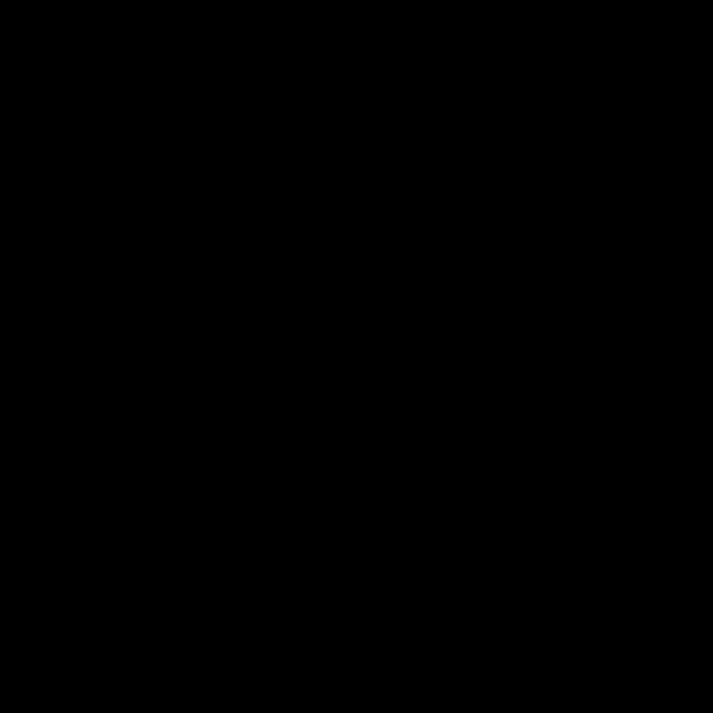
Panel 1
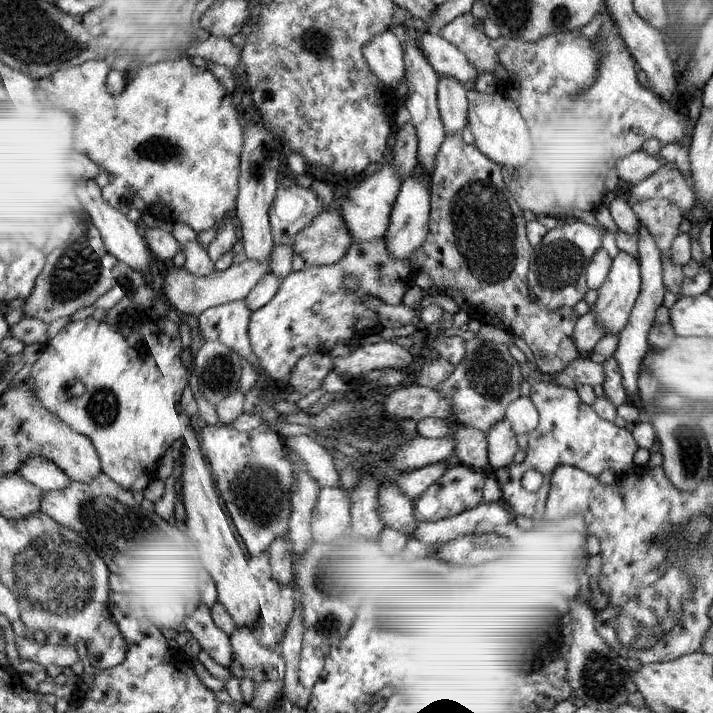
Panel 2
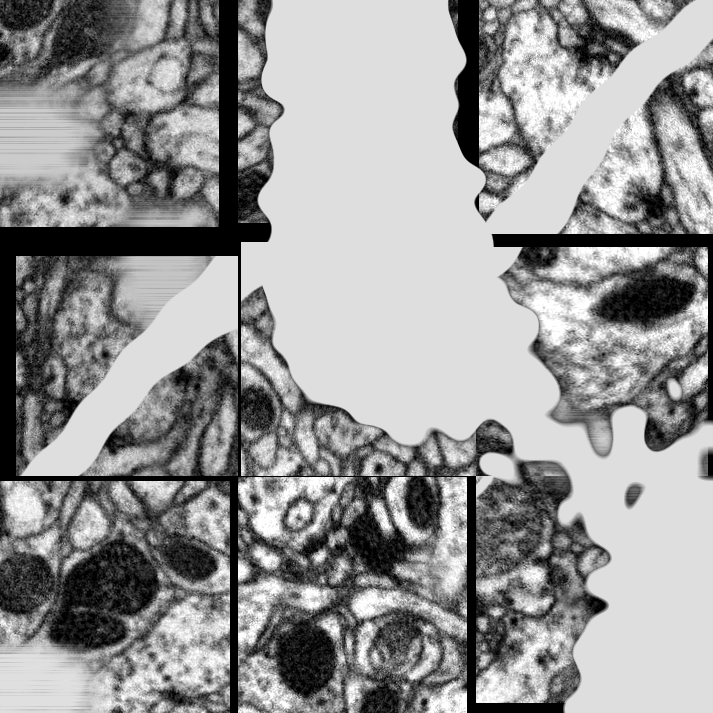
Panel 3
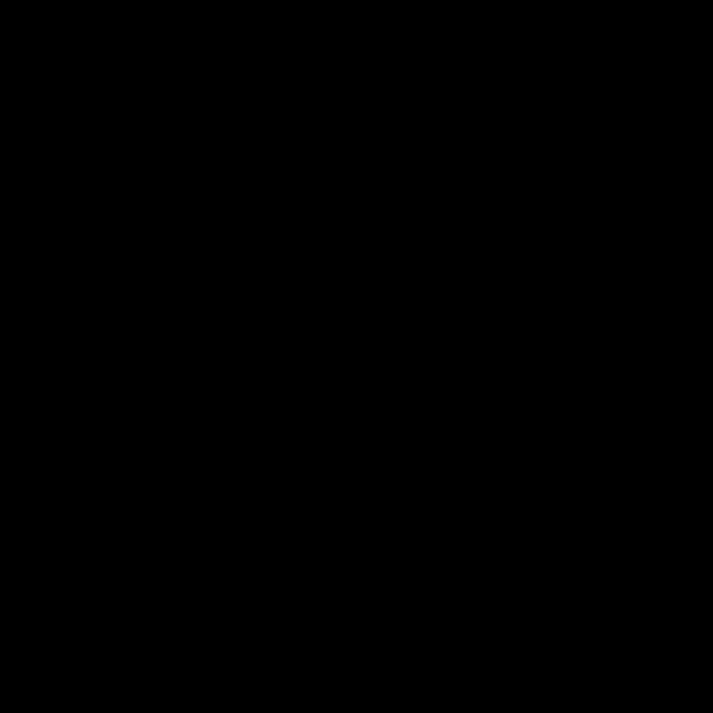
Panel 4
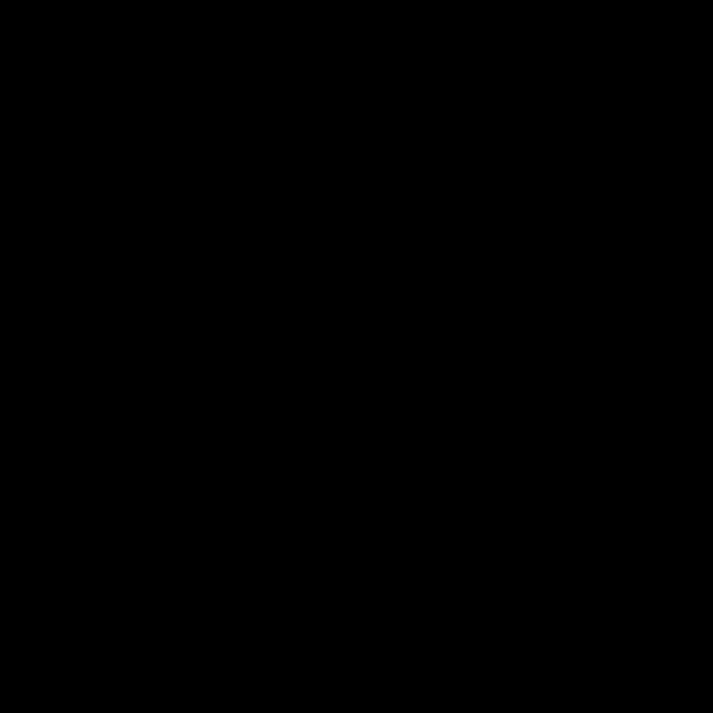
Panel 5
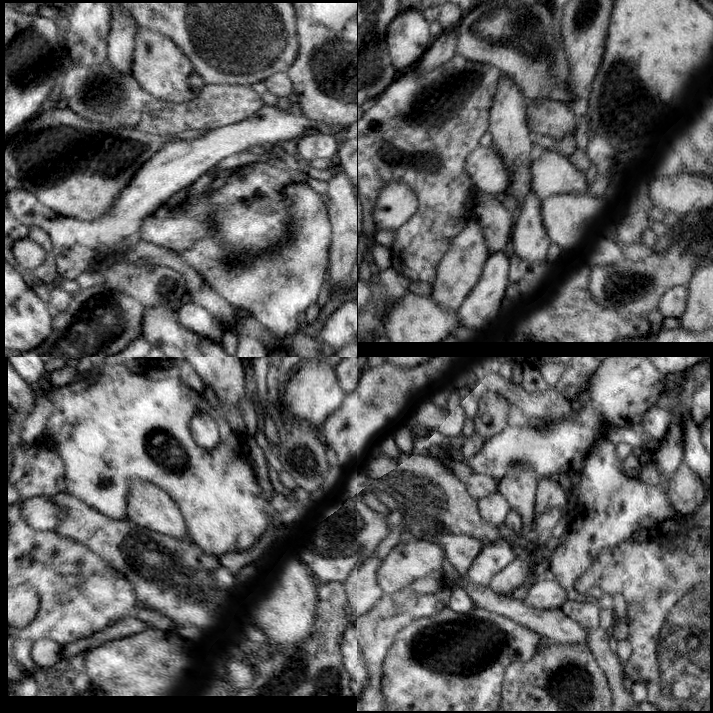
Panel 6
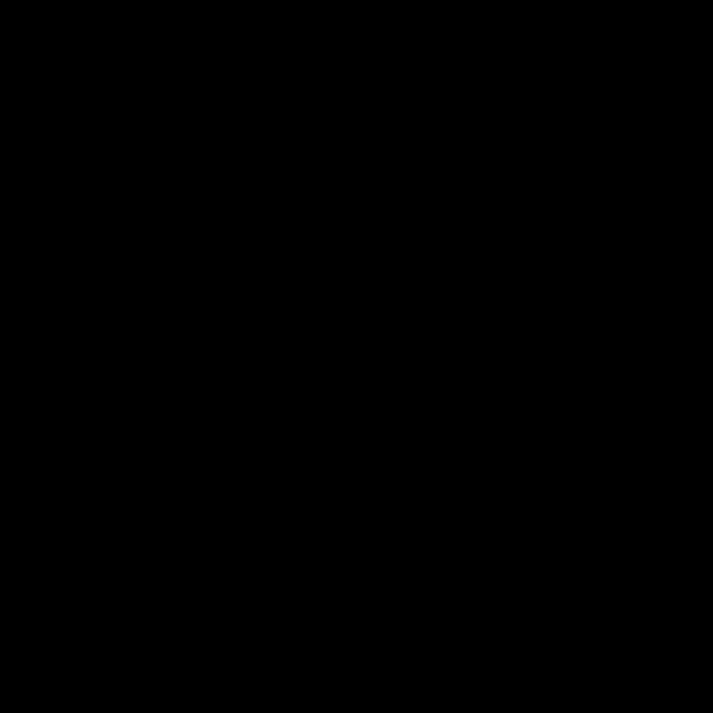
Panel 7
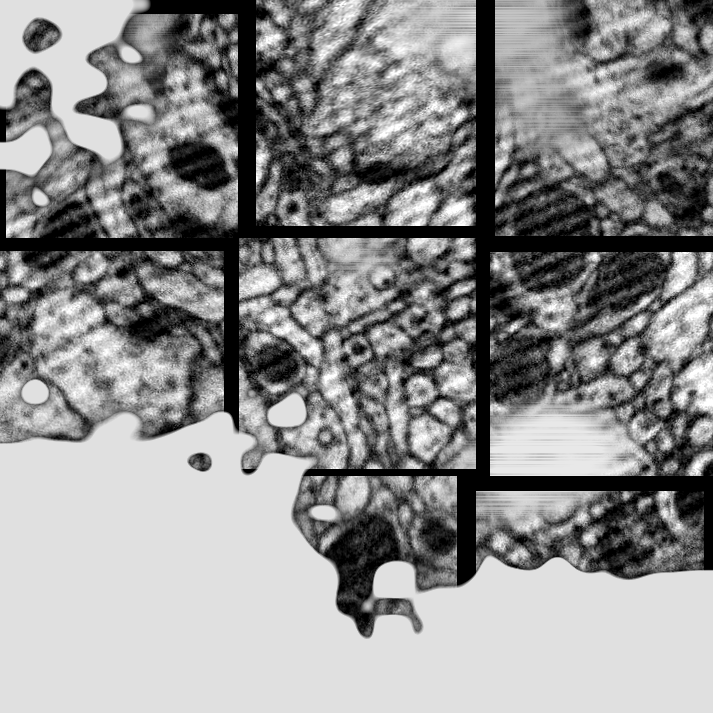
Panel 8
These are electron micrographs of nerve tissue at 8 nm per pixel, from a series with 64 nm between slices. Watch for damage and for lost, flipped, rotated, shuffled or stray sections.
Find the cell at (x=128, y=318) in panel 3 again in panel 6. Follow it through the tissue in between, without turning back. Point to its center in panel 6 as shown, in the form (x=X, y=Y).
(x=489, y=172)

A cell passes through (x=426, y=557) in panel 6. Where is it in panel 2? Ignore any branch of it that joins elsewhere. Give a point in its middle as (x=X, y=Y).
(x=331, y=516)

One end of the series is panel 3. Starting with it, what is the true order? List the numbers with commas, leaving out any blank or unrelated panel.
3, 8, 2, 6

